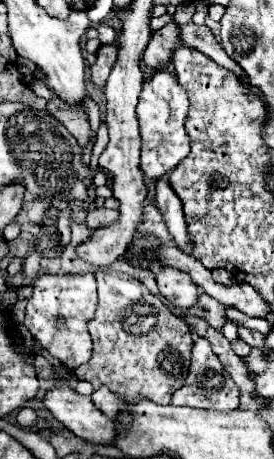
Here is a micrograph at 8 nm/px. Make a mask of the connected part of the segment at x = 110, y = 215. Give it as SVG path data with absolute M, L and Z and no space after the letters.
M94 208L86 216L86 224L92 230L108 226L108 224L114 224L116 220L118 220L118 210L108 210L108 208Z

